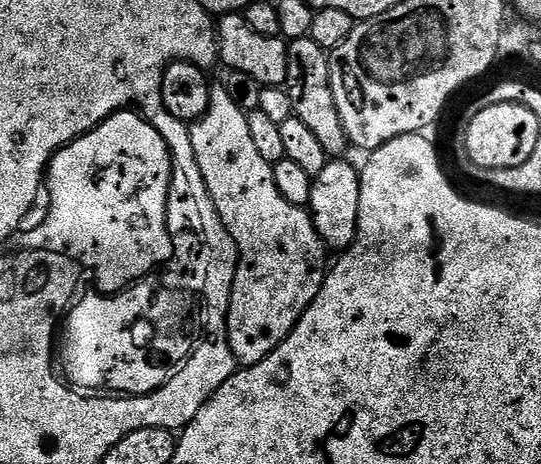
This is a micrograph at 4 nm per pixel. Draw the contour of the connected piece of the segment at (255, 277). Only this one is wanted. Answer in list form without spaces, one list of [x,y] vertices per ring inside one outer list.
[[[224,85],[210,86],[209,92],[211,101],[207,113],[203,113],[203,117],[191,124],[189,140],[193,156],[199,165],[199,173],[207,185],[207,193],[211,193],[211,201],[215,201],[215,209],[219,217],[223,217],[227,233],[235,237],[237,251],[241,254],[235,273],[235,285],[231,289],[227,333],[231,353],[235,353],[238,364],[241,367],[254,367],[292,333],[311,301],[315,301],[327,274],[327,248],[319,237],[308,210],[299,205],[291,205],[291,201],[287,201],[287,197],[279,193],[279,185],[275,185],[273,164],[263,161],[263,156],[258,153],[247,125],[246,111],[239,109],[239,105],[231,101]]]

